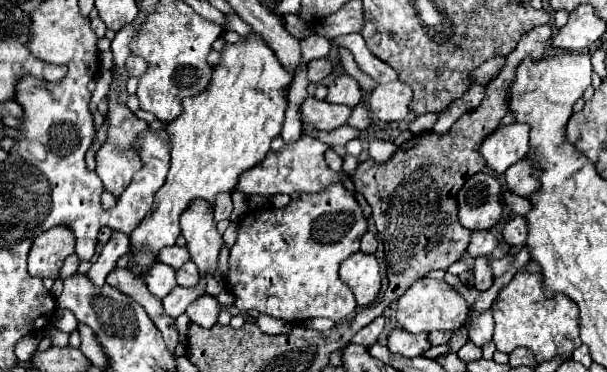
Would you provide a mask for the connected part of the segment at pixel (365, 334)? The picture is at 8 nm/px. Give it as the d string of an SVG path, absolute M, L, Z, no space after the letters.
M380 315L380 317L376 317L370 325L366 325L364 329L360 329L356 335L354 335L354 339L352 339L352 343L356 343L356 345L362 345L362 347L372 347L374 343L376 343L376 339L378 339L378 335L380 335L380 331L384 329L384 315Z

